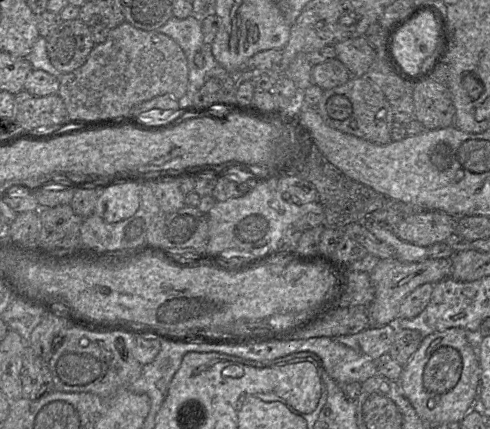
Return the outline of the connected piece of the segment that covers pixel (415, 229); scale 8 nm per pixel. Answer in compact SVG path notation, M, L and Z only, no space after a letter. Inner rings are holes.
M424 211L406 216L394 229L403 241L429 248L455 233L457 218L440 211Z

